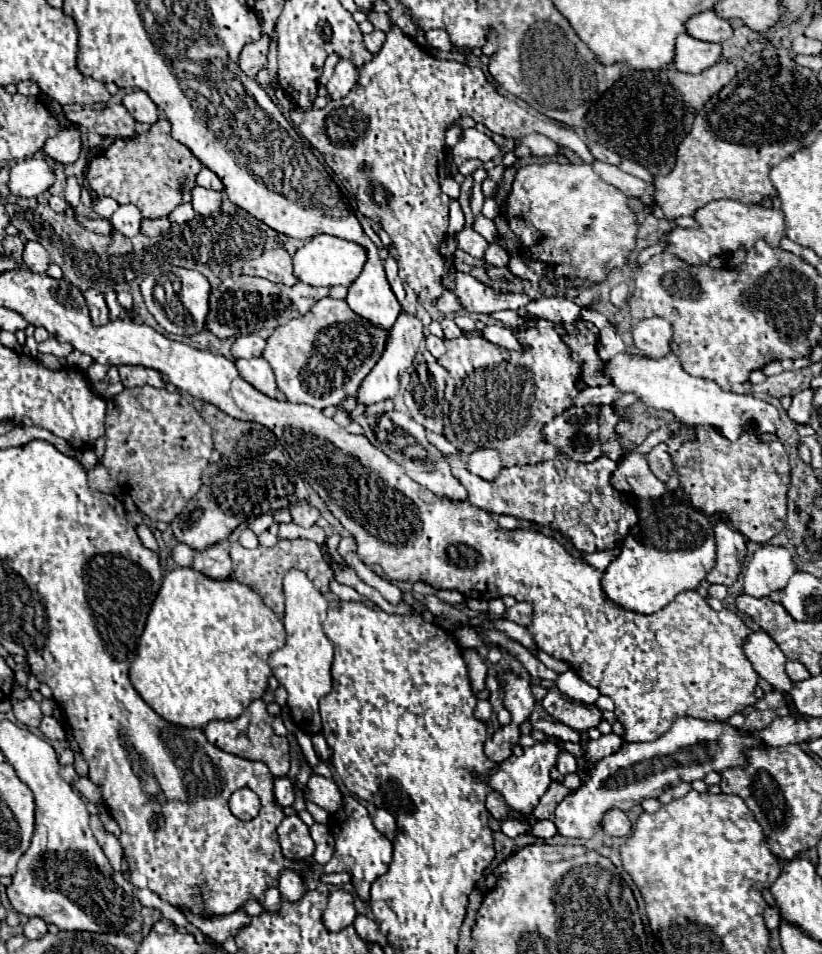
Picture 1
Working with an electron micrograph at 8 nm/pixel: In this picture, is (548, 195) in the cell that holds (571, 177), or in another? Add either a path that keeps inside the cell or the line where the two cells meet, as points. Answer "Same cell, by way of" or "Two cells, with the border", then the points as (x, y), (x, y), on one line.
Same cell, by way of (561, 190)

